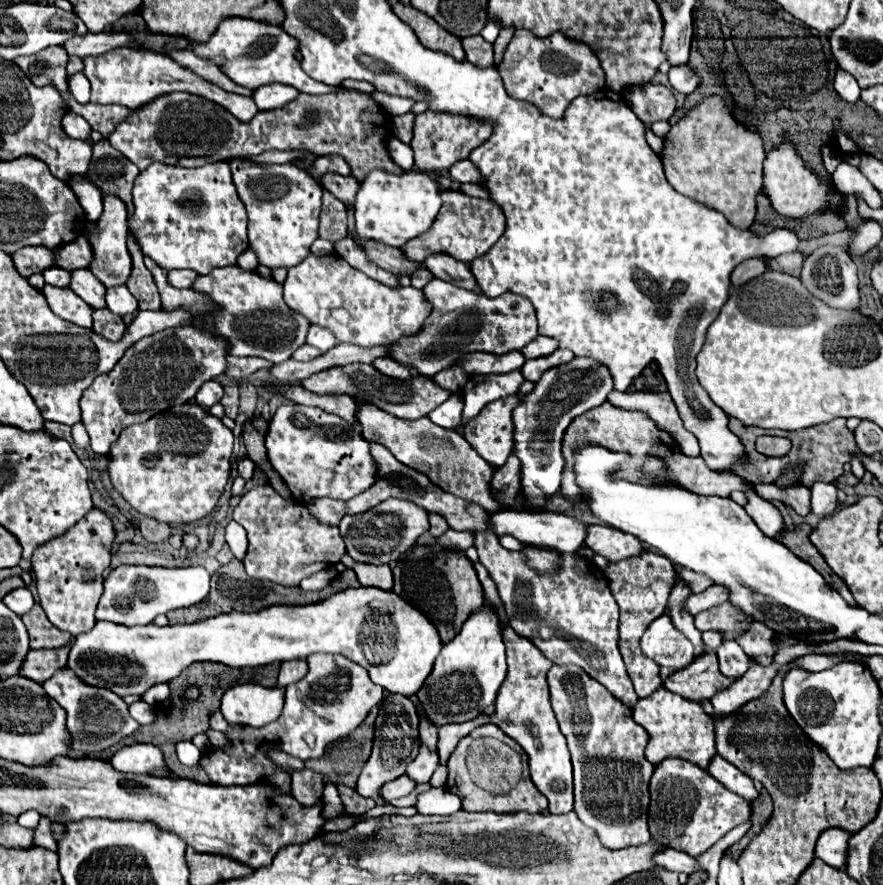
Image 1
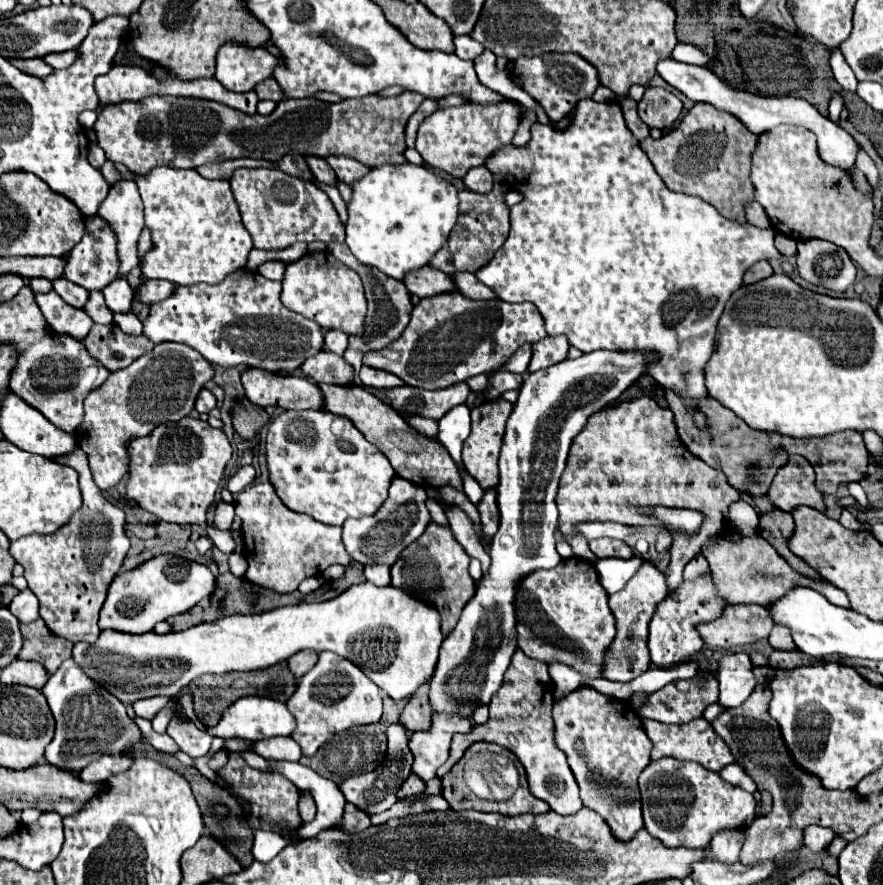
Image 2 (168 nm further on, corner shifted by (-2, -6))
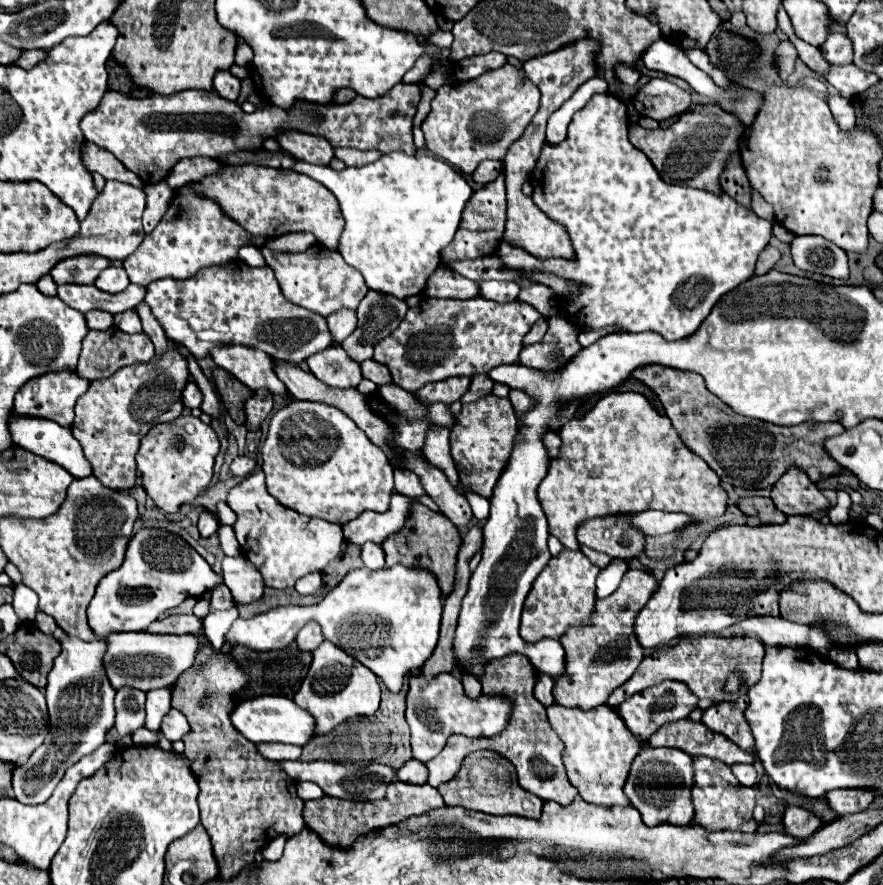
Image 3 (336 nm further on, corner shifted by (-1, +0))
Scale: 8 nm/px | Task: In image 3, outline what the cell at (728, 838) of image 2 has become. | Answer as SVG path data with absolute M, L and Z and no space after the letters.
M694 756L694 822L700 824L706 832L756 832L758 824L752 818L754 810L754 798L756 792L754 788L746 788L738 784L736 776L732 774L730 766L722 764L720 760L706 758L706 756Z

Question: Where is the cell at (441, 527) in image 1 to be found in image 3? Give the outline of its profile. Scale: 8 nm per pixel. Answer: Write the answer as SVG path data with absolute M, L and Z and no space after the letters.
M396 468L394 471L394 492L410 498L420 498L424 494L424 488L414 472Z

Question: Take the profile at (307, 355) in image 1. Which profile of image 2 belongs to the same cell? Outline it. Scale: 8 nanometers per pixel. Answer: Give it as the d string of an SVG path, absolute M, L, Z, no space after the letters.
M321 350L319 354L307 358L301 366L303 374L309 376L311 380L315 380L317 384L327 382L327 384L339 384L339 386L347 386L351 384L355 372L351 370L351 366L347 366L347 362L331 352Z

